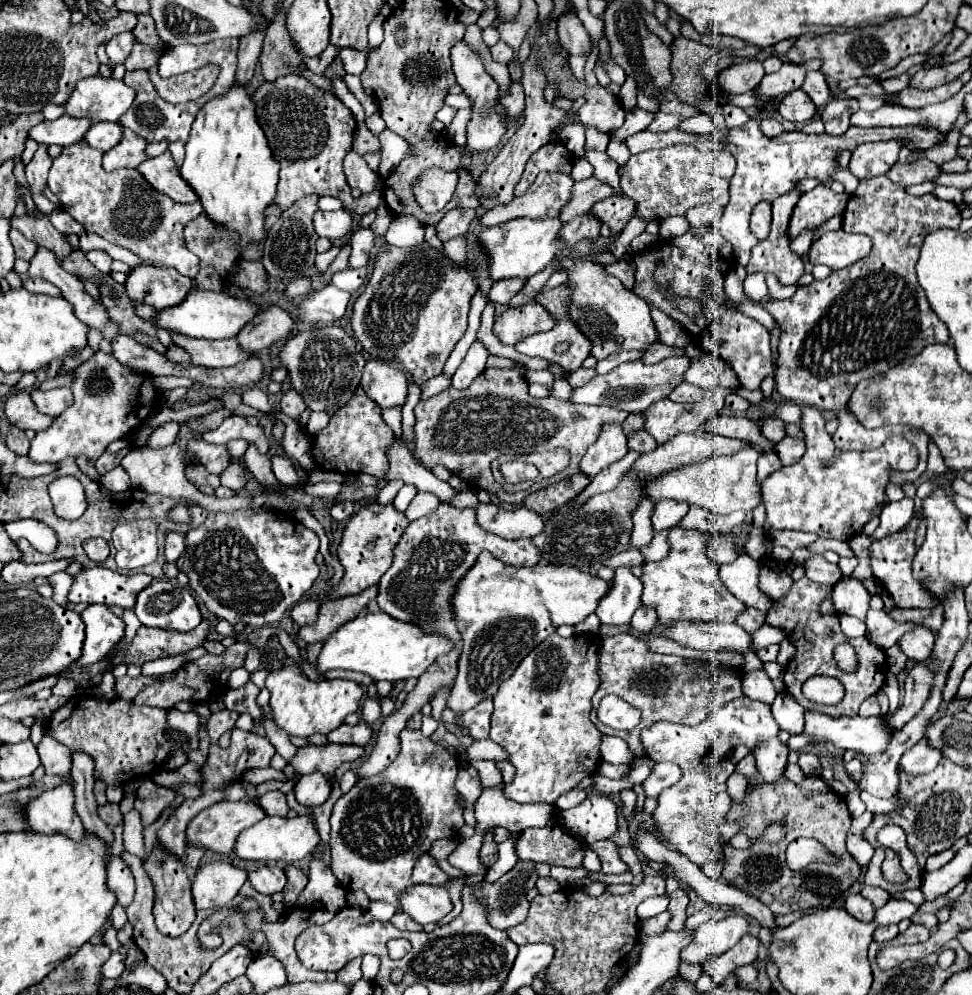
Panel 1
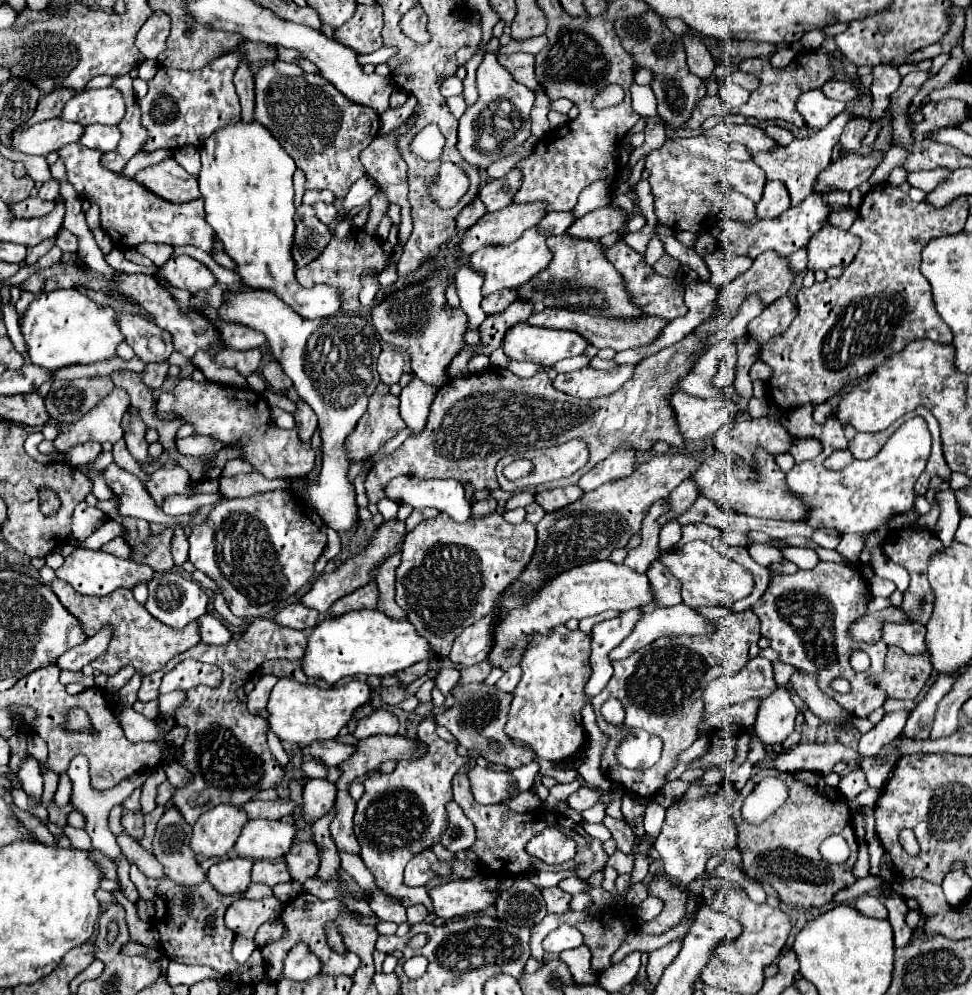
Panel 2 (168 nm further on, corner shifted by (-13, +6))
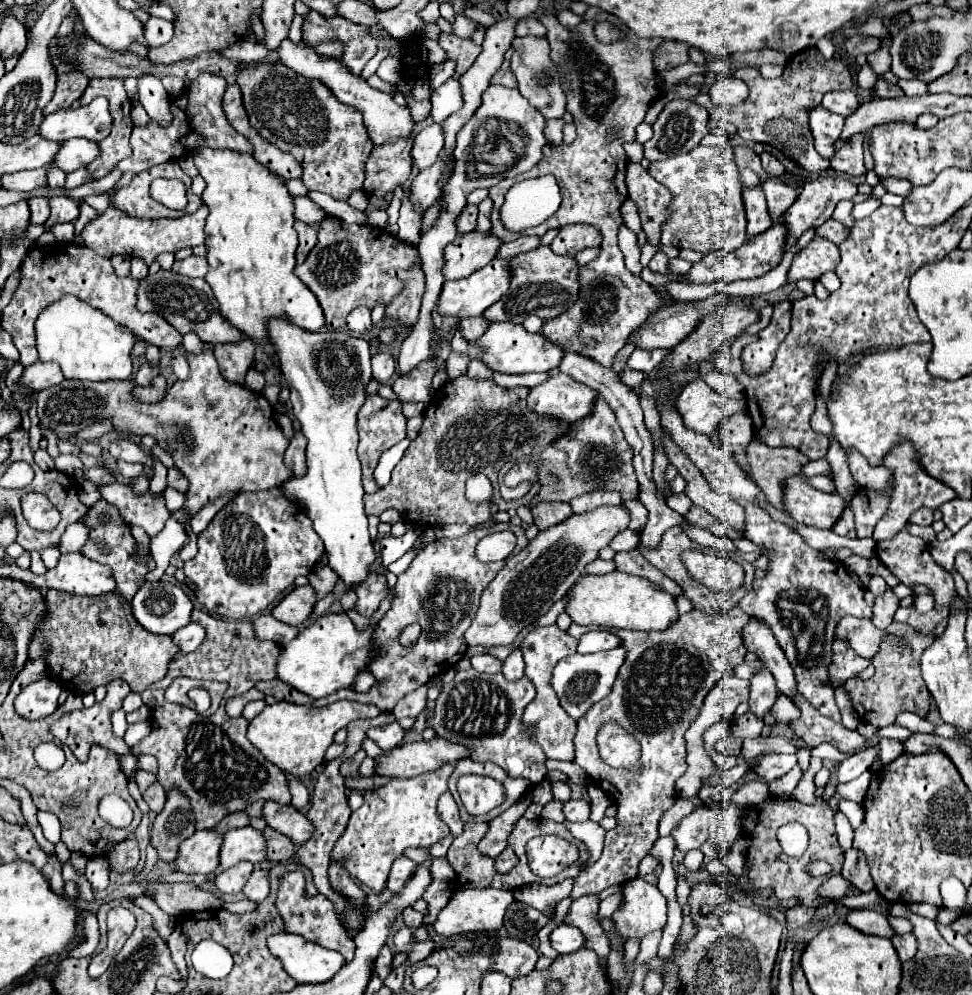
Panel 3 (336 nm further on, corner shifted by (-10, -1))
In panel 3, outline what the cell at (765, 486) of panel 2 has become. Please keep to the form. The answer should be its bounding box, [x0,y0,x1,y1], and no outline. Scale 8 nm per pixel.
[782,476,844,528]

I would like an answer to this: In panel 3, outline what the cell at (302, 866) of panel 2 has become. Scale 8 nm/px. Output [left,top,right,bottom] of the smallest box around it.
[264,828,296,864]

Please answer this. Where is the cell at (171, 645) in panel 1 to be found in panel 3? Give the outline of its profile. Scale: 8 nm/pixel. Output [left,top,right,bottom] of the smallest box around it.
[30,590,180,694]

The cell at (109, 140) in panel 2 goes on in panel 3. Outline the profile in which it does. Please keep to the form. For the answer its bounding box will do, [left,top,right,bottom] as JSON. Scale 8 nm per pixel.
[54,138,98,172]

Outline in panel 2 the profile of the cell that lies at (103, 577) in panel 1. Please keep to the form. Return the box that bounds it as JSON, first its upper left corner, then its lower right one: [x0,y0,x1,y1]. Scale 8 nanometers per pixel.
[55,547,153,595]

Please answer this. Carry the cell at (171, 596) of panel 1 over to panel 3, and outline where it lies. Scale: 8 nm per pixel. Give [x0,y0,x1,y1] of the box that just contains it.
[132,580,192,634]

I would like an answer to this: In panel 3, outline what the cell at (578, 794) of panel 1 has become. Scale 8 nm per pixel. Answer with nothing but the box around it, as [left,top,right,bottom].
[564,800,590,822]

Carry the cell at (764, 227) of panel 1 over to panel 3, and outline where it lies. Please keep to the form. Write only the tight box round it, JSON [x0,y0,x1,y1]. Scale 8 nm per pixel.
[762,180,798,222]

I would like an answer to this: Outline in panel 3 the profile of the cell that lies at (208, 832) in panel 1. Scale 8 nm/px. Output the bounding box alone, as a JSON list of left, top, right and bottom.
[176,830,222,874]

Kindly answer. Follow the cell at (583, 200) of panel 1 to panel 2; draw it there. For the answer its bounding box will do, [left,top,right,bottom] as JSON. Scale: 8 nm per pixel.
[537,211,573,237]

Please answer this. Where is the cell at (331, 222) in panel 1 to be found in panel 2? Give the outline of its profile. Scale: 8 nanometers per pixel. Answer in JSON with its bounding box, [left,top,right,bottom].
[313,203,337,225]

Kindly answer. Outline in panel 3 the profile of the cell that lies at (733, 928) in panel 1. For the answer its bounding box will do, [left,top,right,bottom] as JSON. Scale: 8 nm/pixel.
[684,849,704,871]

